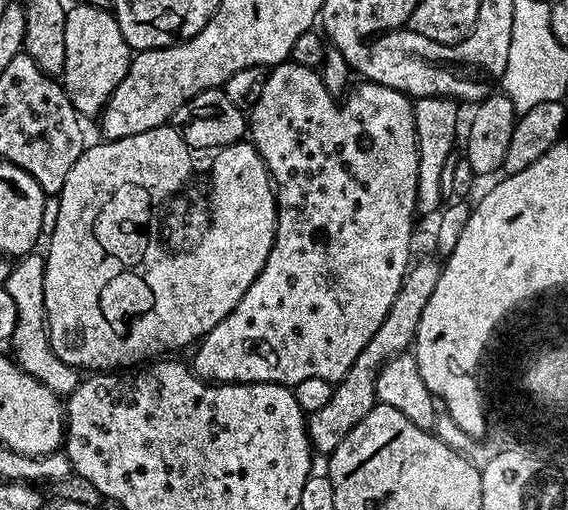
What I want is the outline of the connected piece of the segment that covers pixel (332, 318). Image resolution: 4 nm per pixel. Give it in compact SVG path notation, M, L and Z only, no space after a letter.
M287 59L267 72L264 91L260 91L260 99L256 99L253 109L248 113L248 137L258 148L261 157L266 160L270 180L274 182L274 191L278 199L278 230L272 251L268 255L268 263L264 263L252 287L244 291L244 299L240 299L240 303L236 303L232 312L223 321L216 323L216 327L212 327L212 331L208 331L205 337L197 342L198 354L195 355L194 361L192 360L192 368L203 381L207 383L251 381L293 387L304 383L304 379L315 377L337 383L350 370L352 363L356 363L356 355L364 351L368 339L376 335L376 327L384 323L400 291L402 281L406 278L406 270L412 264L410 244L414 241L414 217L416 218L418 213L416 119L414 101L406 94L391 86L378 85L374 81L363 80L358 84L355 84L339 103L322 82L322 75L318 69L309 69Z

